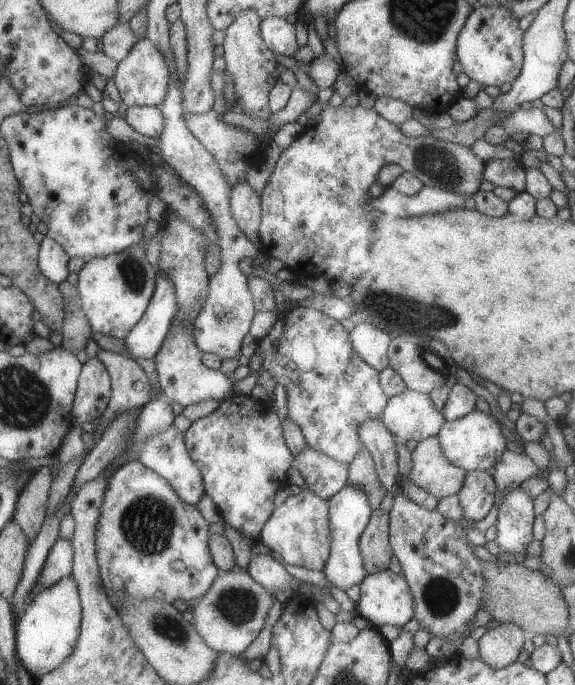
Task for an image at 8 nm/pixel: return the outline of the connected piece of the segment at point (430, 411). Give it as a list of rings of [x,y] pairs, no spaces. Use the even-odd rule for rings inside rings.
[[[406,388],[387,399],[378,421],[402,442],[415,440],[418,443],[436,436],[445,420],[428,394]]]

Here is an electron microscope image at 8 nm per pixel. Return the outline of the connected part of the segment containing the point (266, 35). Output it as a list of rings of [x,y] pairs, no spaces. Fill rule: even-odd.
[[[267,17],[260,20],[260,35],[265,46],[277,54],[293,57],[299,46],[295,38],[294,24],[281,17]]]

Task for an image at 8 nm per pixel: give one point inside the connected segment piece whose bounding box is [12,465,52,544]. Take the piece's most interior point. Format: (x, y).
(29, 513)

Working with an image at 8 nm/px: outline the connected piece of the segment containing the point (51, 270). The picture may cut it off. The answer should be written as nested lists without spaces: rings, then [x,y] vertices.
[[[45,236],[39,245],[37,255],[37,268],[43,276],[49,278],[51,282],[59,284],[63,282],[68,275],[68,256],[63,252],[63,248]]]

